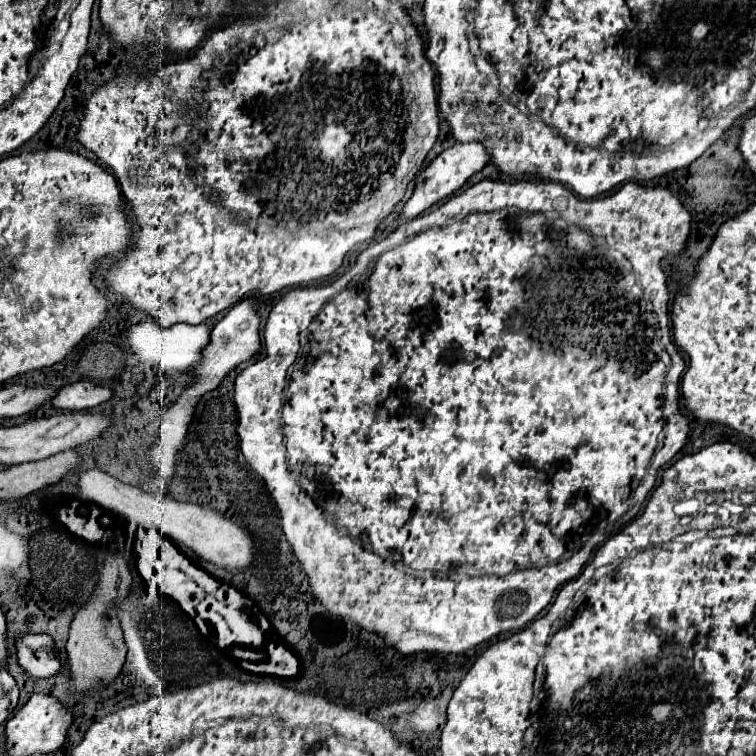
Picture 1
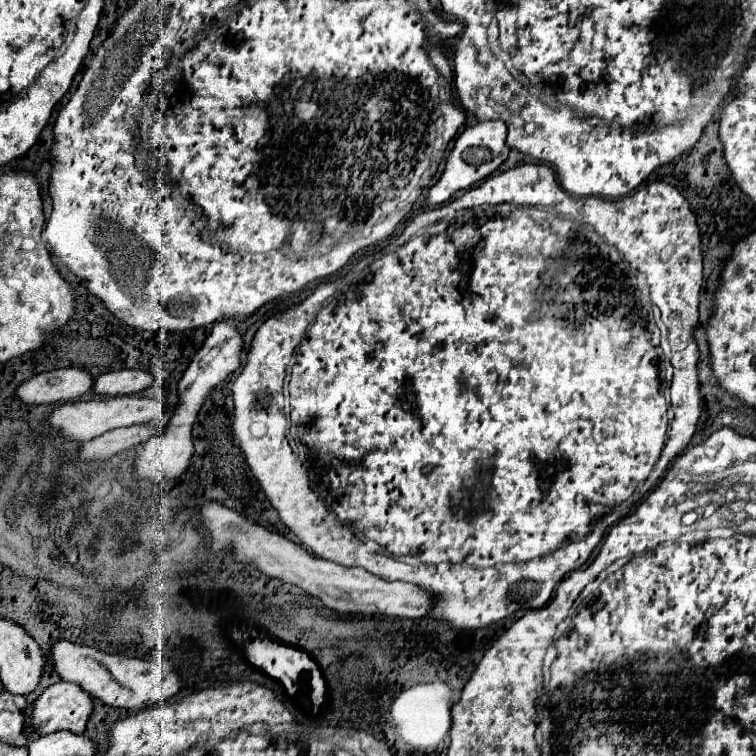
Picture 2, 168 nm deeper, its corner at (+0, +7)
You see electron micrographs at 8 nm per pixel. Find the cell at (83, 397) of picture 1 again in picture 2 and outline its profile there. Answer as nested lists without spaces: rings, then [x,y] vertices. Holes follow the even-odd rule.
[[[125,369],[125,371],[111,371],[111,373],[95,377],[91,389],[95,395],[115,397],[115,395],[139,393],[141,389],[149,387],[151,383],[153,383],[153,377],[149,373]]]

